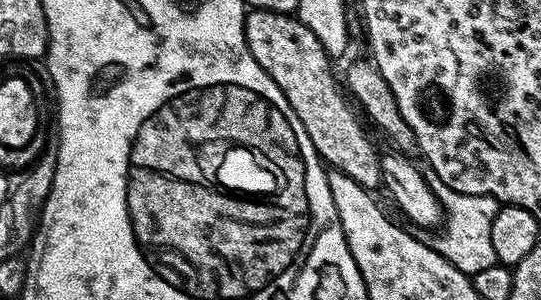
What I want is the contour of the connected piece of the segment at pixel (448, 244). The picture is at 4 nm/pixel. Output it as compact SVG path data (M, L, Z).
M430 167L423 169L423 178L441 202L445 218L440 230L442 233L436 241L432 242L432 248L442 254L445 259L449 259L467 276L498 264L493 248L492 227L493 219L499 213L501 203L489 195L473 196L453 191L451 187L446 187L445 183L441 182L437 173Z

